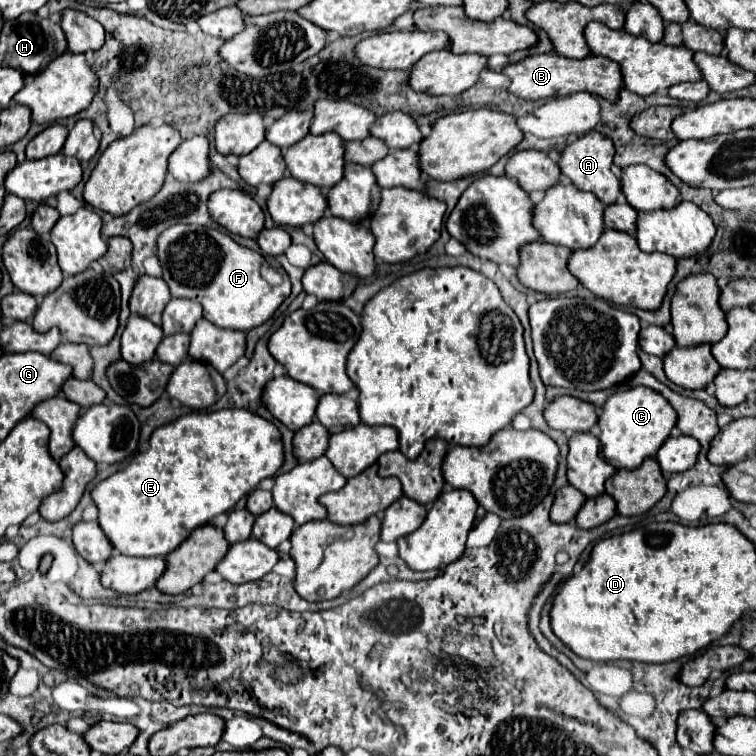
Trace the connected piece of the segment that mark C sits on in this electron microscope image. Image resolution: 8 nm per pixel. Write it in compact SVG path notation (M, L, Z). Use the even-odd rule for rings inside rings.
M635 386L623 392L615 392L603 404L603 412L597 420L601 428L599 442L605 460L615 468L637 468L647 456L655 456L661 444L669 438L675 426L675 412L659 392L647 386Z

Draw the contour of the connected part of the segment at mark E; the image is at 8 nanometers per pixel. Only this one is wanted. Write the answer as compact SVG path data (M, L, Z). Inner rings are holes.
M227 408L227 410L217 410L217 412L191 412L187 416L181 416L177 418L175 422L171 424L165 424L161 428L157 428L151 438L149 438L149 448L145 452L139 452L135 454L135 458L129 462L127 468L111 474L109 478L101 480L93 490L91 490L91 498L99 510L99 526L101 530L105 532L105 536L109 538L109 542L113 544L113 548L119 552L119 554L125 554L125 556L167 556L169 552L173 552L173 548L177 548L195 528L203 526L203 524L209 524L211 518L215 518L217 514L223 514L227 510L231 510L237 500L245 494L249 494L251 490L255 490L259 486L259 482L263 478L269 478L273 476L283 464L283 444L281 444L281 434L277 430L275 424L271 424L269 420L257 416L257 414L251 414L249 410L241 410L241 408Z

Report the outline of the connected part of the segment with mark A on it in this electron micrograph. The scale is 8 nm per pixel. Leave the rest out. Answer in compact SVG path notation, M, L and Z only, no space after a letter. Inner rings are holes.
M595 130L579 136L577 140L573 140L571 144L567 144L561 152L559 158L559 168L563 172L565 178L569 178L579 190L583 192L593 192L605 206L615 202L621 188L619 188L619 178L611 172L613 166L613 156L615 156L615 146L611 144L611 140Z

